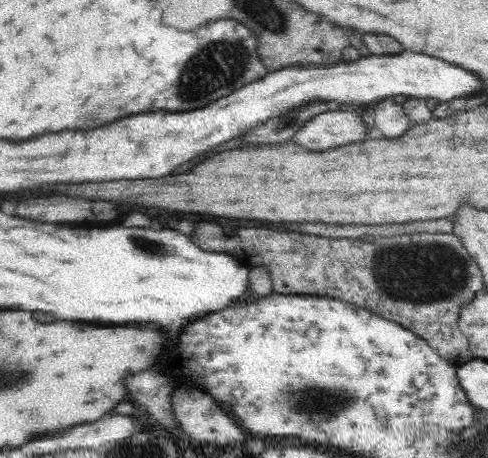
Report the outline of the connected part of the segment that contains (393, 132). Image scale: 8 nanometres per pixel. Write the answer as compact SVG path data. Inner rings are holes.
M389 98L370 106L367 112L371 116L371 124L387 139L401 137L412 126L401 105Z

